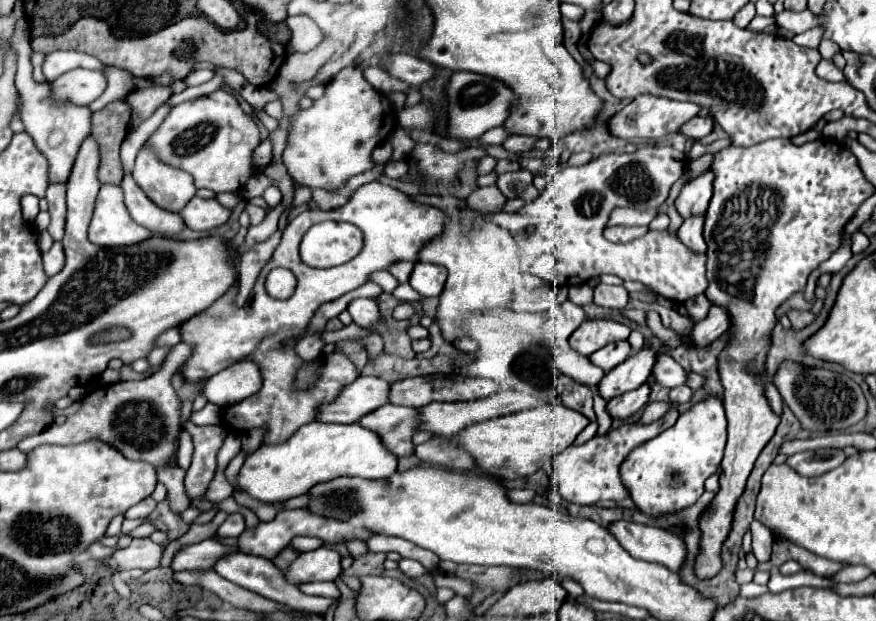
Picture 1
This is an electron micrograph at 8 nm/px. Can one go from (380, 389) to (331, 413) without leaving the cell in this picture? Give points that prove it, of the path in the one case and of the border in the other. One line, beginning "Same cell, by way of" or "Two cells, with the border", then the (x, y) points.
Same cell, by way of (354, 406)

